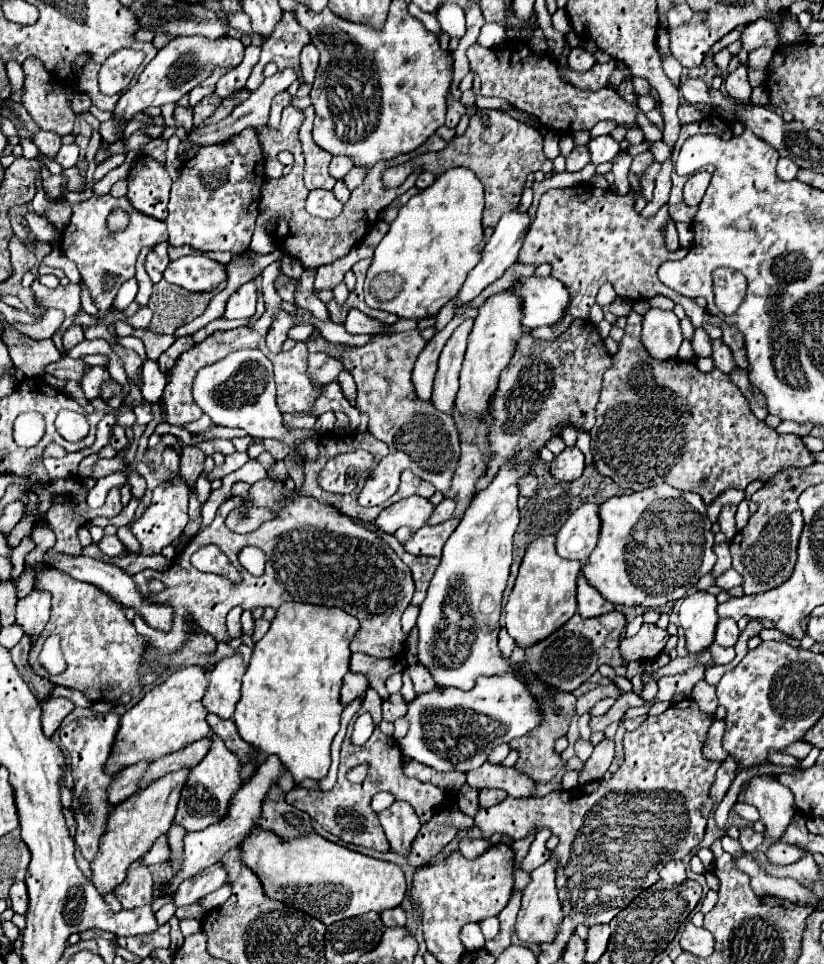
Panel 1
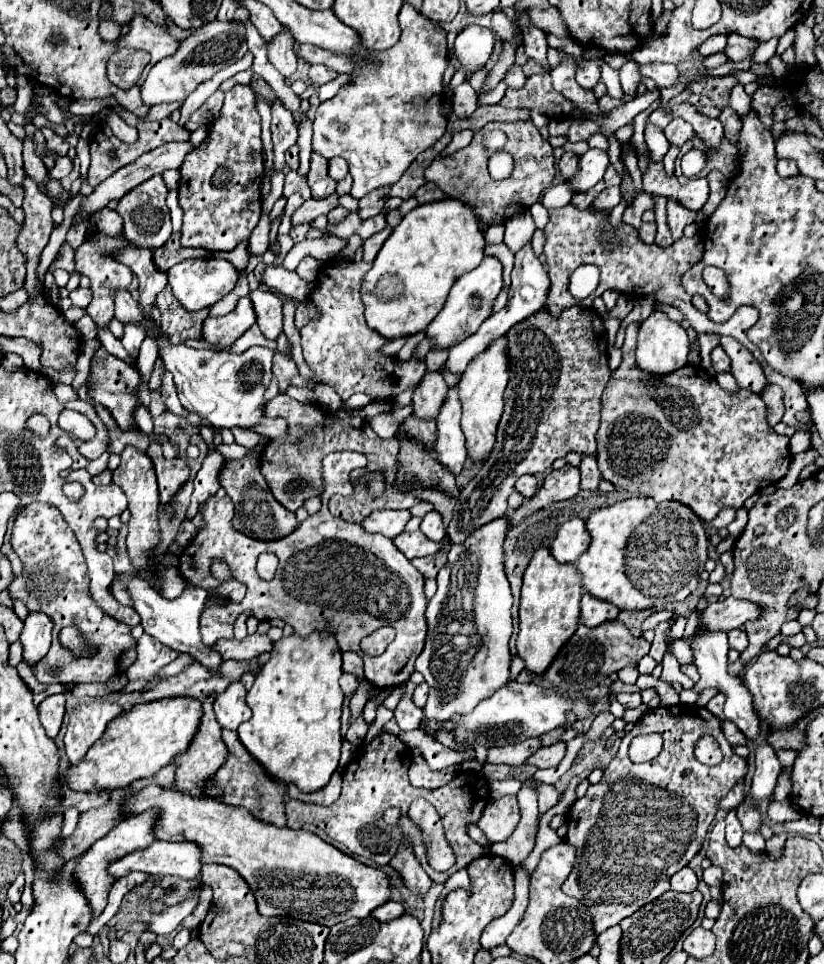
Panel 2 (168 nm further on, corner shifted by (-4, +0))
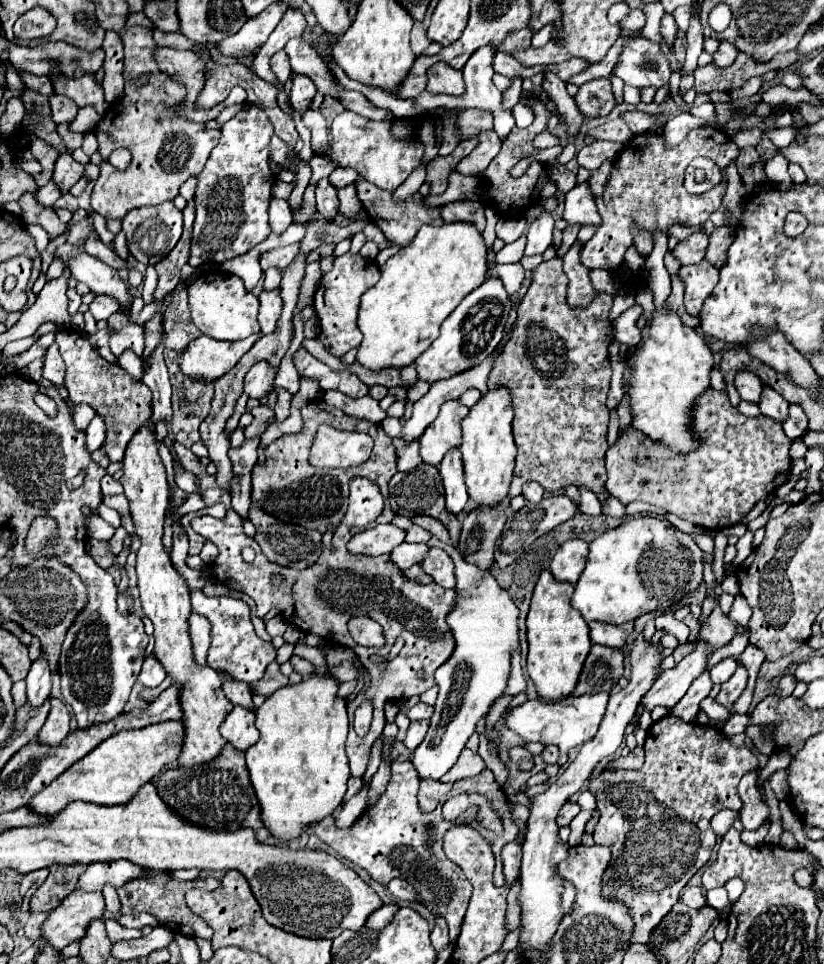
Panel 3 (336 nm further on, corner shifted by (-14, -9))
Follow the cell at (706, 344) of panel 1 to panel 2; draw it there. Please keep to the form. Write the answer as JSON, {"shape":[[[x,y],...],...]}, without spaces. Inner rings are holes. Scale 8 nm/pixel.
{"shape":[[[720,345],[712,349],[710,357],[712,357],[712,367],[714,367],[716,371],[728,371],[728,367],[730,367],[730,359],[728,359],[728,355],[724,353],[724,349],[722,349]]]}

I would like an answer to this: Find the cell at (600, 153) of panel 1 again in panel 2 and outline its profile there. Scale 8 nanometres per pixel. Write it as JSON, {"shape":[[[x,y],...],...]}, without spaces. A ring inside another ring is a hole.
{"shape":[[[588,149],[580,157],[580,171],[578,171],[578,175],[572,177],[572,189],[578,193],[578,191],[586,191],[586,189],[594,187],[602,179],[608,165],[610,165],[608,151]]]}

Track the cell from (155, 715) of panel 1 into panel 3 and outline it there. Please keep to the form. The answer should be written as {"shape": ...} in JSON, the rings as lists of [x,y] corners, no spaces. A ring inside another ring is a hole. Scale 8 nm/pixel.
{"shape":[[[162,722],[146,726],[140,730],[124,730],[116,736],[104,740],[94,752],[86,754],[82,760],[74,762],[66,772],[62,772],[50,786],[40,790],[30,802],[28,808],[38,816],[54,816],[68,802],[84,800],[94,804],[124,804],[138,792],[138,788],[150,782],[164,764],[174,762],[182,748],[182,722]]]}

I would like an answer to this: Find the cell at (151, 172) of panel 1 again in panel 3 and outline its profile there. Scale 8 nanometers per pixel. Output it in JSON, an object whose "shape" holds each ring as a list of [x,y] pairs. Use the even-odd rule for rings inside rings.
{"shape":[[[166,202],[166,204],[160,204],[160,206],[146,206],[146,208],[130,210],[122,218],[122,232],[126,234],[128,252],[138,262],[142,262],[144,266],[154,266],[180,240],[180,236],[182,236],[182,212],[172,202]]]}

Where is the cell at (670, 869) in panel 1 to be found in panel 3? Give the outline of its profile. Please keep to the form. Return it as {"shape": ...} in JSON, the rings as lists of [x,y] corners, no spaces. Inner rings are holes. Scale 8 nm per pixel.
{"shape":[[[686,886],[684,894],[682,894],[682,902],[686,906],[690,906],[690,908],[702,908],[702,906],[706,906],[706,896],[704,896],[704,892],[700,888]]]}

